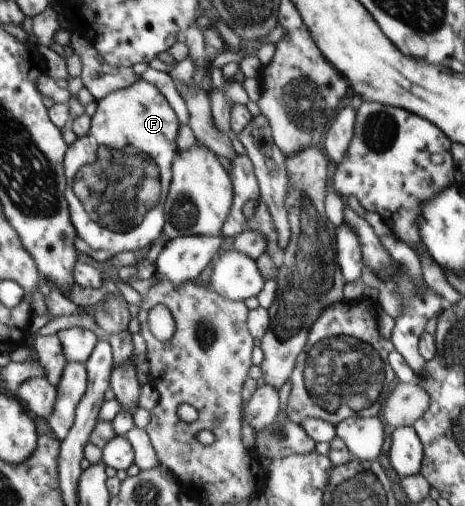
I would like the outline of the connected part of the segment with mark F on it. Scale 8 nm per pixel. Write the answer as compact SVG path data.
M139 79L135 85L98 100L91 133L69 146L65 167L69 179L68 199L73 223L80 237L95 251L121 253L151 247L169 227L167 199L174 178L173 163L180 154L177 139L181 118L157 85Z

